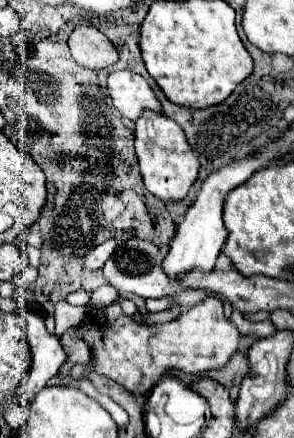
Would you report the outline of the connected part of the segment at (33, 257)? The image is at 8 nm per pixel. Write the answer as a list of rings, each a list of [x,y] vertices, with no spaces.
[[[18,239],[16,243],[20,245],[20,249],[22,249],[24,257],[28,259],[28,263],[30,263],[30,265],[34,265],[34,267],[38,267],[38,263],[40,263],[40,249],[36,249],[36,247],[28,247],[22,239]]]

